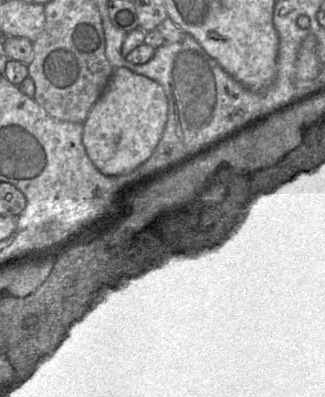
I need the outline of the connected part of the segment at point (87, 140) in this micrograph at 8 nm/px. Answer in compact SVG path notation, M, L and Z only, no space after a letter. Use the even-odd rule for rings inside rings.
M126 67L115 68L84 122L82 141L88 157L104 175L131 173L152 155L165 128L167 113L167 97L159 83Z

